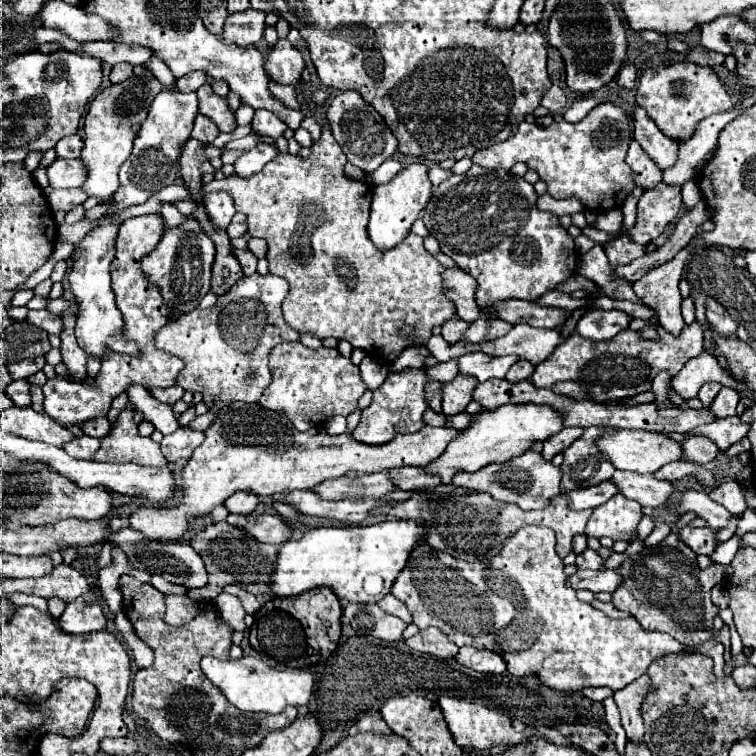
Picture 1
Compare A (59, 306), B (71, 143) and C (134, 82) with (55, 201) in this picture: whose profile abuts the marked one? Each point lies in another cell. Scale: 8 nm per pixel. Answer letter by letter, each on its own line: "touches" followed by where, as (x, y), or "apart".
A: apart
B: apart
C: touches (84, 191)

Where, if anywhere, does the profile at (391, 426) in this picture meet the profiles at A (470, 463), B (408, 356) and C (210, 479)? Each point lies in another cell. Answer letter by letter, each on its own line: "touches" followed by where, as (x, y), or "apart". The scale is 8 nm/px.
A: apart
B: touches (407, 368)
C: touches (378, 444)

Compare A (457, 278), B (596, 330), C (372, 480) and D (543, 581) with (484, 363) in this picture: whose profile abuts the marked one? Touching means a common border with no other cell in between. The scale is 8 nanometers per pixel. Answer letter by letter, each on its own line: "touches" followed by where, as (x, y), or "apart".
A: apart
B: apart
C: apart
D: apart

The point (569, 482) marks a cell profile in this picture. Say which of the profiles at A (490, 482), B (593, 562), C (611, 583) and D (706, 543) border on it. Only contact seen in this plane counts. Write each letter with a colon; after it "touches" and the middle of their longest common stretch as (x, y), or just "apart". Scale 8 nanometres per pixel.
A: touches (561, 478)
B: apart
C: apart
D: apart

